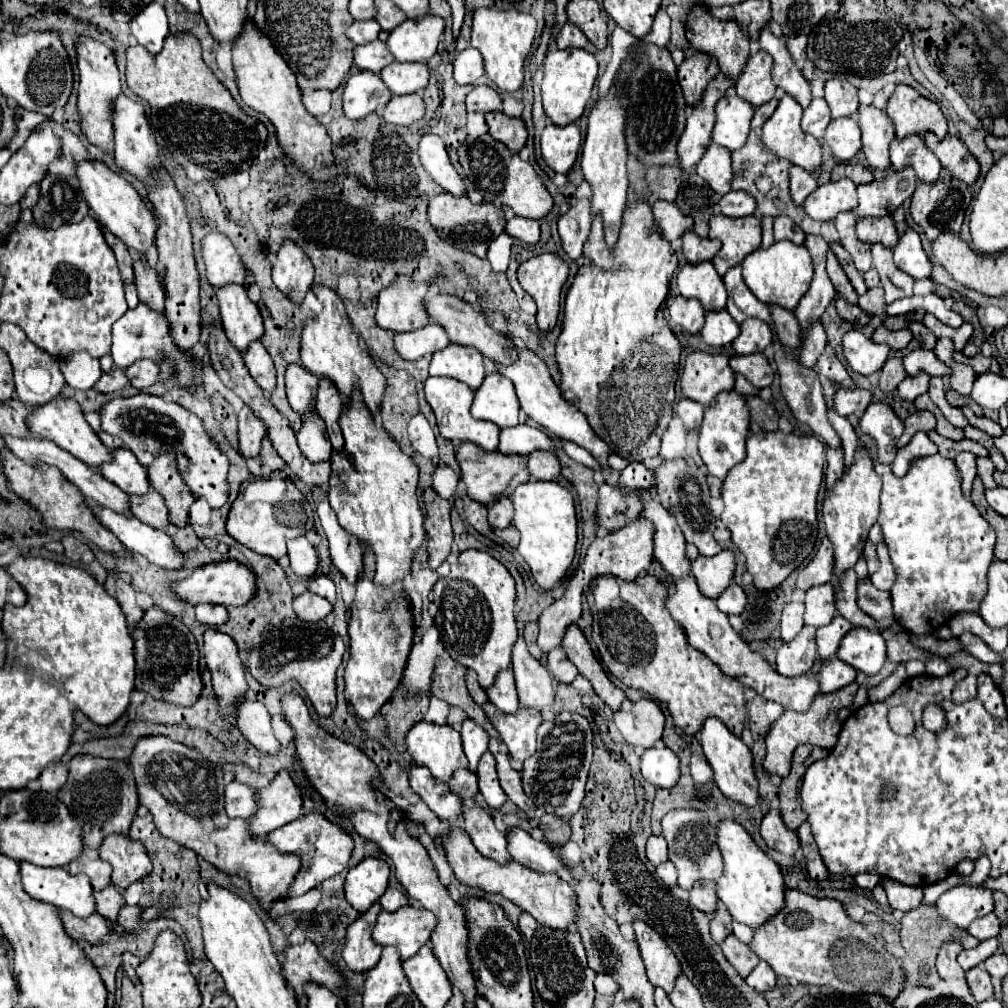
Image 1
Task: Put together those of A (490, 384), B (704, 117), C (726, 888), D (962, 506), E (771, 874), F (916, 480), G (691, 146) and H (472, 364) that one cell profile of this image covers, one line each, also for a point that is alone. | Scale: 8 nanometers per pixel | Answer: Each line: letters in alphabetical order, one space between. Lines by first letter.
A
B G
C E
D F
H

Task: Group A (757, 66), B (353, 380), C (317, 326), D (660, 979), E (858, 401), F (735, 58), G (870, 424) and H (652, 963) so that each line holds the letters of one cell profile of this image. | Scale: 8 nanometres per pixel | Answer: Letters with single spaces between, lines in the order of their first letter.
A
B C
D H
E
F
G

